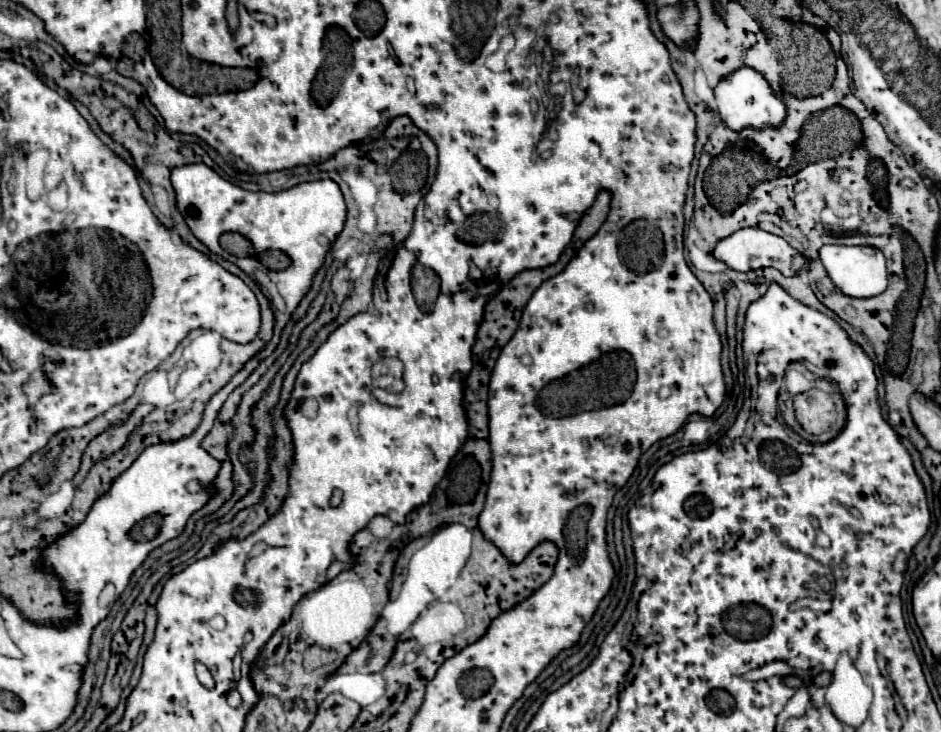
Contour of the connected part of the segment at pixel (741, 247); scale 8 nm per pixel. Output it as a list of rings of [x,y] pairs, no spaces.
[[[744,228],[736,234],[721,240],[715,247],[713,255],[716,259],[724,262],[728,268],[738,272],[750,272],[758,268],[776,268],[784,276],[796,276],[792,262],[799,253],[784,238],[768,234],[758,228]]]

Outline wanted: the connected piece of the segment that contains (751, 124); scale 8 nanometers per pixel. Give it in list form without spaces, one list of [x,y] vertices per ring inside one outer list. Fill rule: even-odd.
[[[742,66],[742,68],[730,72],[716,84],[714,102],[716,102],[718,116],[722,116],[724,124],[728,124],[728,127],[736,132],[740,132],[744,128],[754,128],[754,130],[762,130],[766,126],[778,128],[784,124],[784,120],[788,116],[788,110],[786,110],[786,104],[782,102],[782,98],[776,96],[776,92],[762,78],[762,74],[758,74],[756,70],[752,70],[748,66]]]

